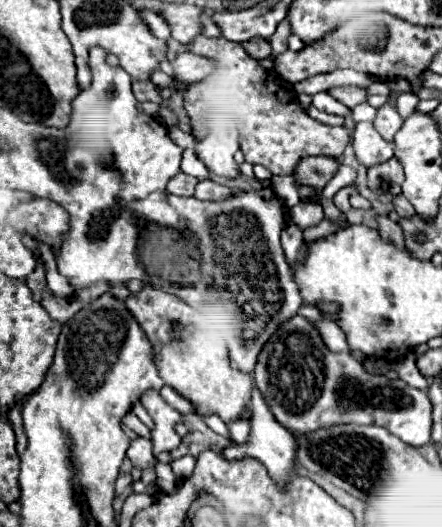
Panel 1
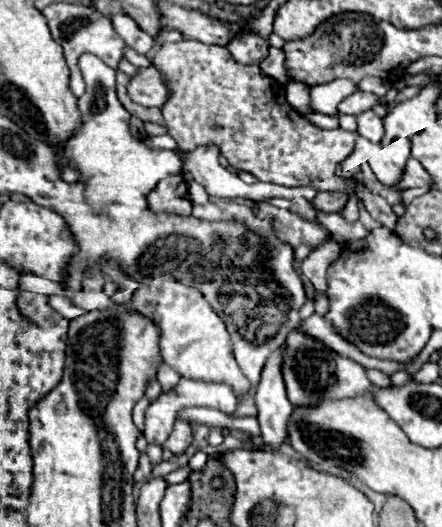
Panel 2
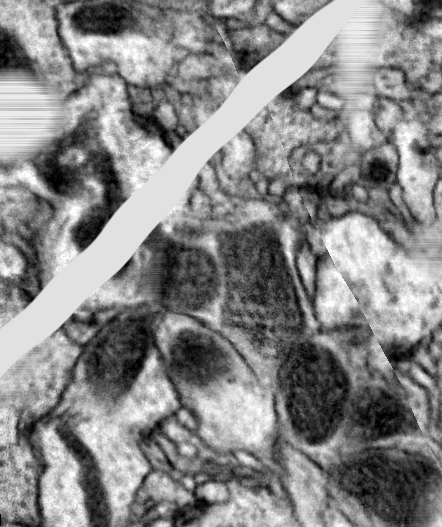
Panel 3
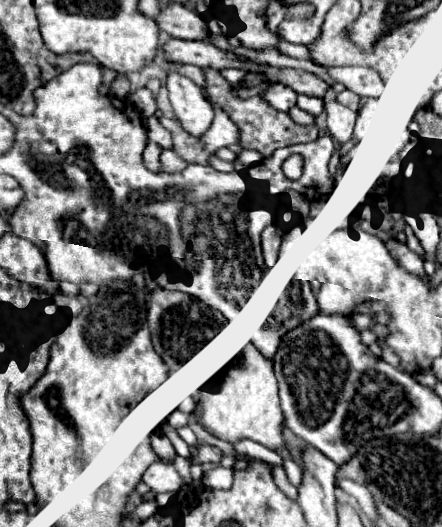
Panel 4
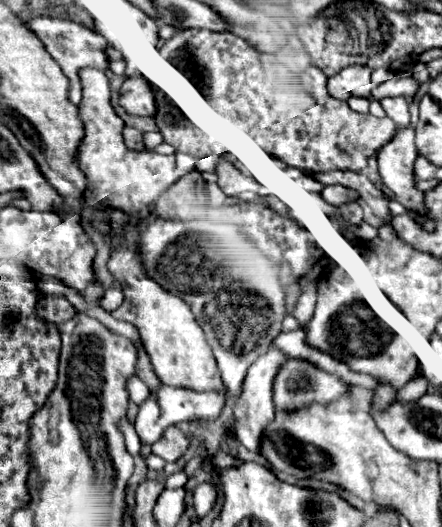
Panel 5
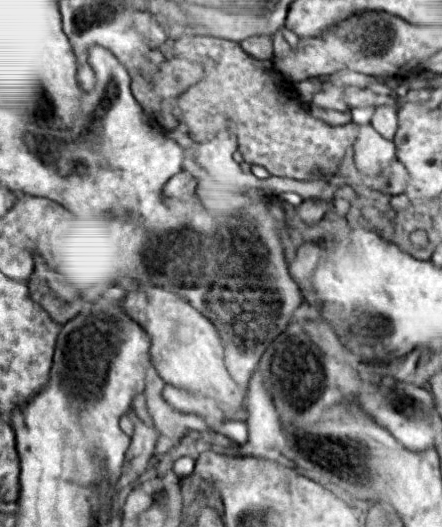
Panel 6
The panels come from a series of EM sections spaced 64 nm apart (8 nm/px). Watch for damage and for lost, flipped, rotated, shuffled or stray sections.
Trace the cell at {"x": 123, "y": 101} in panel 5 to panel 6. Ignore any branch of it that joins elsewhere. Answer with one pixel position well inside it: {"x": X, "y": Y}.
{"x": 176, "y": 77}

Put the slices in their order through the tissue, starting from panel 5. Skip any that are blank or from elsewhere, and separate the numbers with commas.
5, 2, 6, 1, 3, 4

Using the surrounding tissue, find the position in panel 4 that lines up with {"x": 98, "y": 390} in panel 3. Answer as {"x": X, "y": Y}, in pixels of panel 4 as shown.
{"x": 85, "y": 363}

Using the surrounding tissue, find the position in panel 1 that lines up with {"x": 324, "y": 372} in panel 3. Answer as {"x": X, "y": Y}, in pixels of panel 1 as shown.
{"x": 301, "y": 346}

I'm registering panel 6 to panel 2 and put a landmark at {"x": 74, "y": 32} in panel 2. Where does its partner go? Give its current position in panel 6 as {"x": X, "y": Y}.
{"x": 86, "y": 27}

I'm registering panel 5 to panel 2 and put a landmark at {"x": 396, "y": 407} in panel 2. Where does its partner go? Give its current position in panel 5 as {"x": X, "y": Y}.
{"x": 385, "y": 417}

